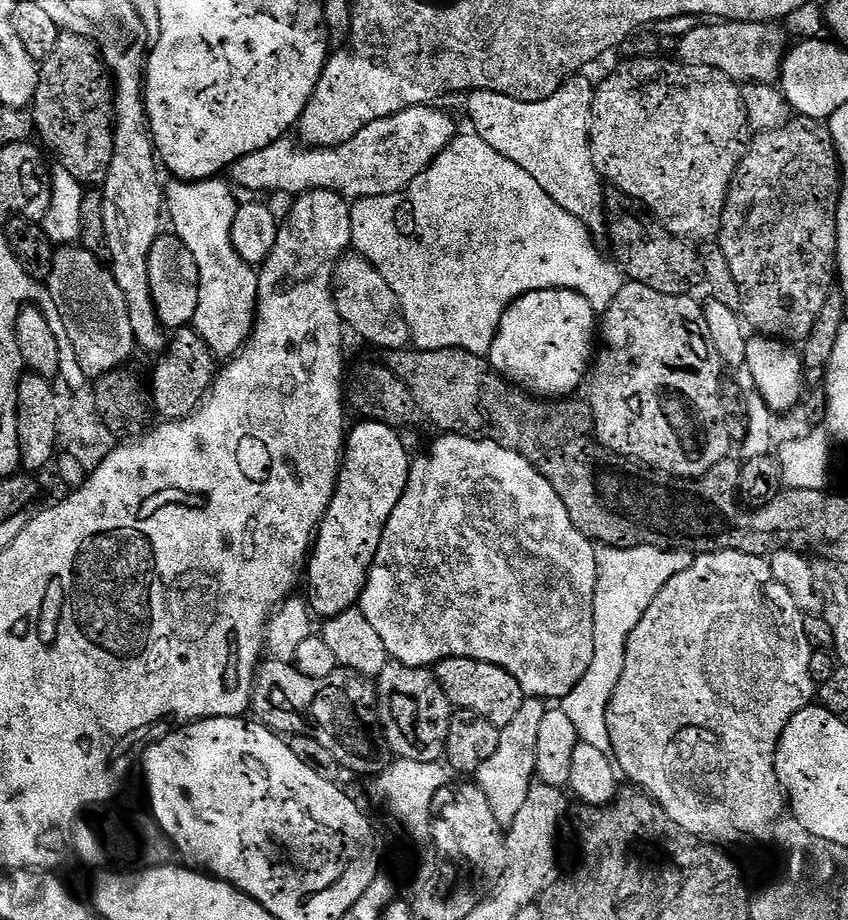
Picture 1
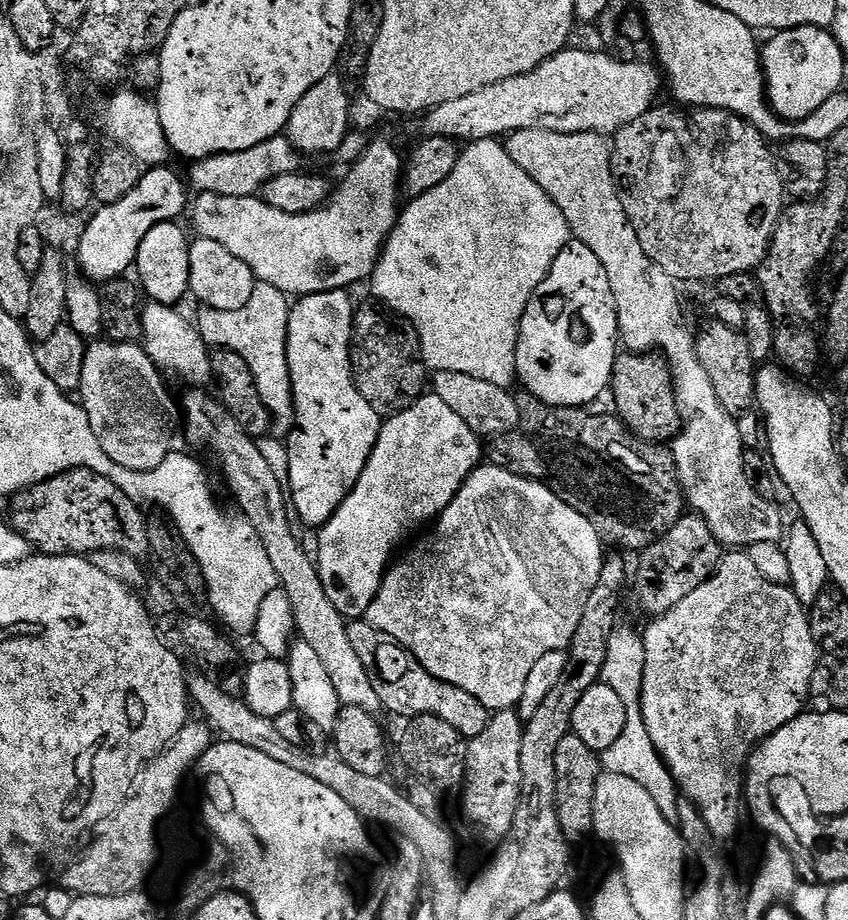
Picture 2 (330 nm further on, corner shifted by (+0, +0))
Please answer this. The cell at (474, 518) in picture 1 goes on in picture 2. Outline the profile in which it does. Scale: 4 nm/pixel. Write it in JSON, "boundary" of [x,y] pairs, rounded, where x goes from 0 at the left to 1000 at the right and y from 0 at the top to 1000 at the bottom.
{"boundary":[[[584,502],[567,503],[548,520],[547,527],[540,533],[531,550],[519,557],[505,576],[472,610],[468,608],[454,621],[450,637],[441,654],[436,654],[434,660],[432,677],[442,687],[455,689],[459,697],[478,704],[502,729],[512,733],[512,737],[531,741],[531,746],[540,746],[540,750],[550,750],[550,754],[559,754],[559,759],[564,759],[564,763],[568,763],[577,775],[607,771],[616,759],[616,746],[620,746],[620,737],[625,734],[625,727],[634,721],[634,715],[650,709],[666,708],[675,699],[677,685],[682,685],[682,676],[686,676],[686,663],[691,663],[691,654],[696,654],[696,646],[700,646],[705,637],[705,628],[715,608],[715,596],[705,576],[700,576],[700,572],[696,572],[696,567],[691,567],[691,563],[686,563],[682,554],[663,546],[658,536],[651,534],[645,526],[626,522],[624,517],[606,515]]]}

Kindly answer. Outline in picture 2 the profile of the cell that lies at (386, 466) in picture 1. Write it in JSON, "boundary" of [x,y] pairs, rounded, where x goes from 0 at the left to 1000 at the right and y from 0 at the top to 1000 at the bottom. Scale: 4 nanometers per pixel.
{"boundary":[[[400,313],[399,315],[384,315],[375,320],[355,322],[343,332],[340,341],[340,397],[342,398],[342,411],[344,412],[344,439],[349,442],[349,463],[346,465],[344,471],[337,475],[341,491],[337,530],[342,536],[342,552],[348,564],[353,568],[355,565],[361,573],[369,574],[369,576],[381,574],[382,568],[399,554],[399,550],[403,550],[406,542],[415,536],[416,528],[422,524],[422,520],[446,480],[450,464],[450,453],[443,449],[441,441],[436,441],[436,437],[432,437],[432,433],[427,433],[422,420],[415,413],[415,348],[420,345],[420,335],[410,321],[412,318],[407,314]]]}

